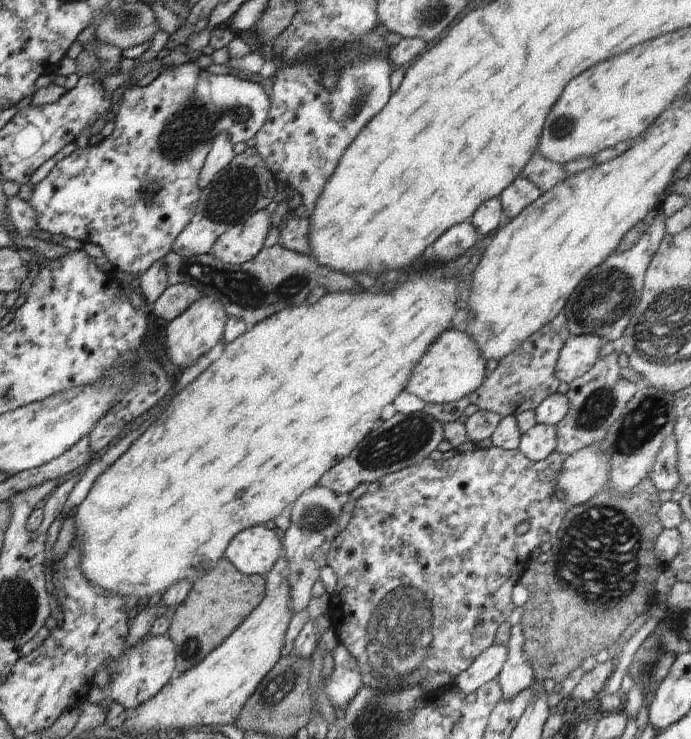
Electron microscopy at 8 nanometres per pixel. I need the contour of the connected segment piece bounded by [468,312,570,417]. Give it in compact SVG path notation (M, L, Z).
M560 312L552 322L544 324L514 352L498 361L496 369L482 381L482 386L468 395L470 404L478 406L480 411L492 411L501 417L516 417L526 410L534 411L543 400L556 393L560 386L554 370L559 352L569 335L566 316Z

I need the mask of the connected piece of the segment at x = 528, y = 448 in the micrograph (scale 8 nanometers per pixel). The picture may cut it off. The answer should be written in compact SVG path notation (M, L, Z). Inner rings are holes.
M536 423L524 434L521 434L519 449L532 462L544 460L552 452L556 451L556 435L556 425L550 426Z

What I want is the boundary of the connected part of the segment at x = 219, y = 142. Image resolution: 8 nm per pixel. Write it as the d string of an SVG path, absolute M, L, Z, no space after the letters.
M219 132L212 142L212 150L206 157L204 166L199 174L199 188L203 189L210 184L212 178L220 170L224 170L232 159L235 157L234 147L235 144L230 142L230 136L226 132Z

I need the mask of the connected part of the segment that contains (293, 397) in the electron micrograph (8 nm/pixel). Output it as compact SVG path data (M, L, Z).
M442 267L429 268L405 283L397 284L390 292L377 288L357 289L358 292L327 292L318 302L310 305L289 306L272 316L249 326L244 334L226 344L222 356L213 361L192 383L179 390L172 402L163 410L155 422L124 452L112 465L97 477L87 497L73 510L76 522L76 540L80 542L80 568L88 582L102 590L118 596L150 598L158 592L166 592L178 580L197 581L205 577L217 562L224 557L227 544L243 530L262 526L286 513L301 494L318 485L320 478L340 460L349 454L370 434L381 420L382 410L388 404L396 403L400 393L406 391L410 374L432 342L440 334L453 328L452 321L459 310L457 300L467 299L470 290L470 276L456 272L452 277L441 276Z

